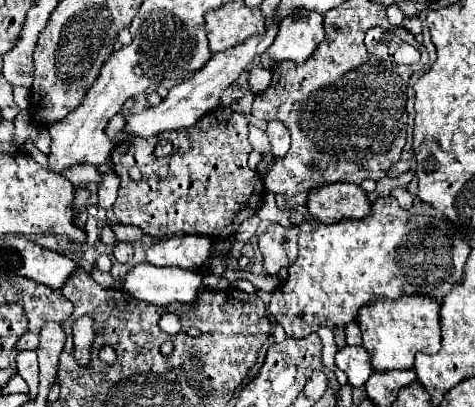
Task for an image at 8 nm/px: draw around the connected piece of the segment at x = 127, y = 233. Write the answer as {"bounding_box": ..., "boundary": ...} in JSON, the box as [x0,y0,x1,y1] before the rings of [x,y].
{"bounding_box":[108,222,142,242],"boundary":[[[108,222],[108,226],[114,230],[118,240],[126,240],[126,242],[138,242],[142,238],[142,234],[138,232],[138,228],[134,226],[122,226],[118,222]]]}

